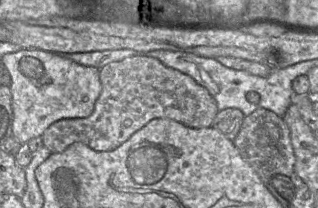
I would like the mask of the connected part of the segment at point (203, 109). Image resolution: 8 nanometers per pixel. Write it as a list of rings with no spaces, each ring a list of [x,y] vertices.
[[[145,54],[127,57],[105,65],[100,69],[100,80],[102,90],[90,116],[60,119],[51,124],[43,133],[44,146],[52,153],[62,152],[76,142],[84,143],[95,151],[112,151],[156,118],[169,118],[191,128],[211,127],[219,112],[215,99],[205,87],[189,75],[168,67],[157,58]]]

